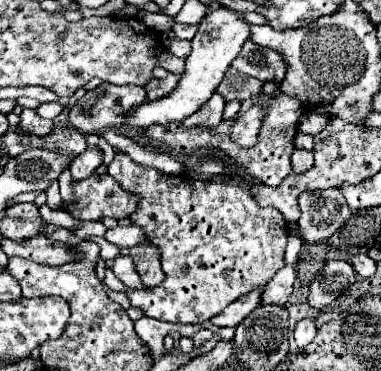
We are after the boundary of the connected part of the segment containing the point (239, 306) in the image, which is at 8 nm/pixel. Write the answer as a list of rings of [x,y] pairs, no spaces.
[[[262,288],[252,290],[244,298],[234,300],[230,306],[226,306],[226,310],[222,310],[222,314],[216,314],[210,322],[214,326],[238,326],[252,310],[258,308],[260,302],[262,302]]]

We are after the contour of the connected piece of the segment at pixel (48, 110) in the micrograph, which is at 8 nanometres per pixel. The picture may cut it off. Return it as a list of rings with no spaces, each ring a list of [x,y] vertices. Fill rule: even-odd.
[[[50,102],[50,104],[42,104],[36,114],[40,114],[42,118],[56,118],[60,112],[64,110],[64,106],[60,102]]]

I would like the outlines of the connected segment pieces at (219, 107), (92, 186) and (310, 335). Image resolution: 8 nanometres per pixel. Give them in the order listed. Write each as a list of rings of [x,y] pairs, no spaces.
[[[214,94],[204,106],[200,106],[192,116],[188,116],[182,124],[186,128],[190,126],[218,126],[218,122],[222,120],[222,112],[224,112],[224,104],[226,100],[220,94]]]
[[[92,174],[86,180],[74,182],[72,200],[74,200],[74,208],[70,210],[70,214],[78,220],[98,220],[104,216],[120,220],[120,218],[128,218],[138,208],[138,198],[126,192],[110,174]]]
[[[304,318],[296,324],[296,330],[294,330],[294,338],[296,338],[296,344],[300,348],[304,348],[306,344],[310,344],[316,336],[316,326],[314,326],[314,318]]]

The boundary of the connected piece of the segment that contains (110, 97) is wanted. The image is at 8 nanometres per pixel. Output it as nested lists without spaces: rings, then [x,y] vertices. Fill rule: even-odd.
[[[104,82],[100,88],[86,92],[68,112],[70,124],[80,132],[104,132],[110,126],[120,126],[124,116],[140,106],[146,98],[142,86],[114,86]]]

